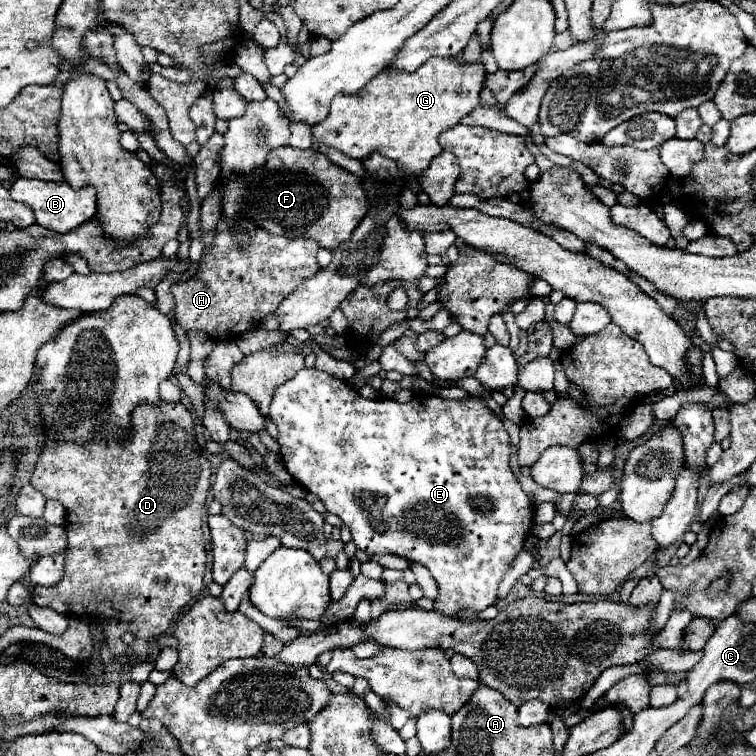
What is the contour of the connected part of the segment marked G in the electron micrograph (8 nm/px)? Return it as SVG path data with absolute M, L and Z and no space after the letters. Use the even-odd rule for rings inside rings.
M456 57L428 59L414 73L382 71L372 81L368 81L356 95L336 95L330 107L330 115L312 129L316 143L338 149L352 159L366 159L378 151L380 155L396 161L404 177L422 175L424 167L428 167L430 161L442 153L438 135L458 125L460 119L480 103L480 89L486 73L484 65L460 65L454 59Z

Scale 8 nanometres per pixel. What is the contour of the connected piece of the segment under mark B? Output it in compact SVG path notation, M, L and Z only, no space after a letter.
M18 177L10 189L10 197L14 201L26 203L34 211L36 223L50 231L56 231L56 233L68 233L68 231L76 229L78 225L96 217L96 195L94 195L92 187L72 189L66 181L64 183L46 183L46 181L38 181L38 179Z

